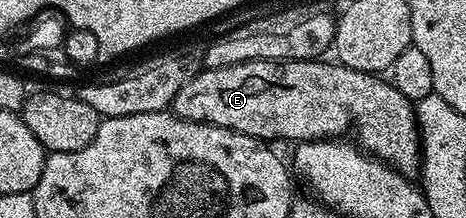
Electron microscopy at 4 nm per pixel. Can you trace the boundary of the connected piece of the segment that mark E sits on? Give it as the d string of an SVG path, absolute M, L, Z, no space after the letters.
M328 59L316 60L245 60L235 66L205 68L185 83L175 94L172 113L180 120L223 126L239 134L254 136L256 140L328 140L341 138L350 132L352 143L362 152L382 160L396 172L410 178L418 175L421 167L421 133L417 127L414 101L409 100L388 79L372 72L351 70Z

